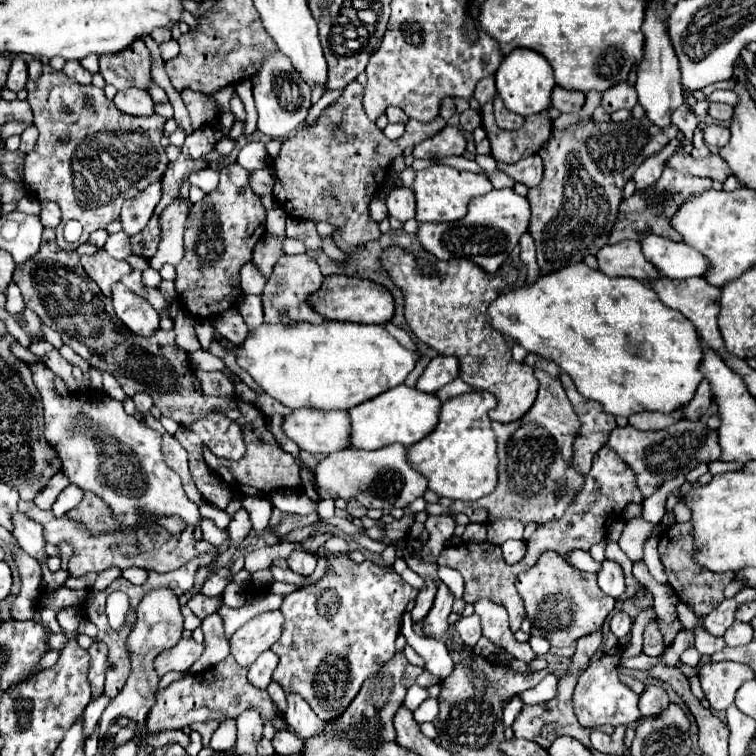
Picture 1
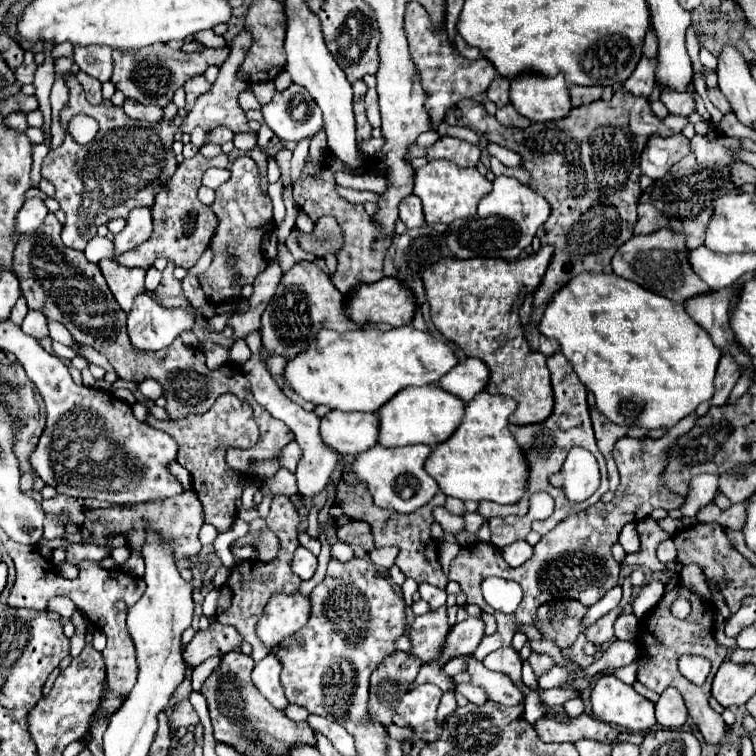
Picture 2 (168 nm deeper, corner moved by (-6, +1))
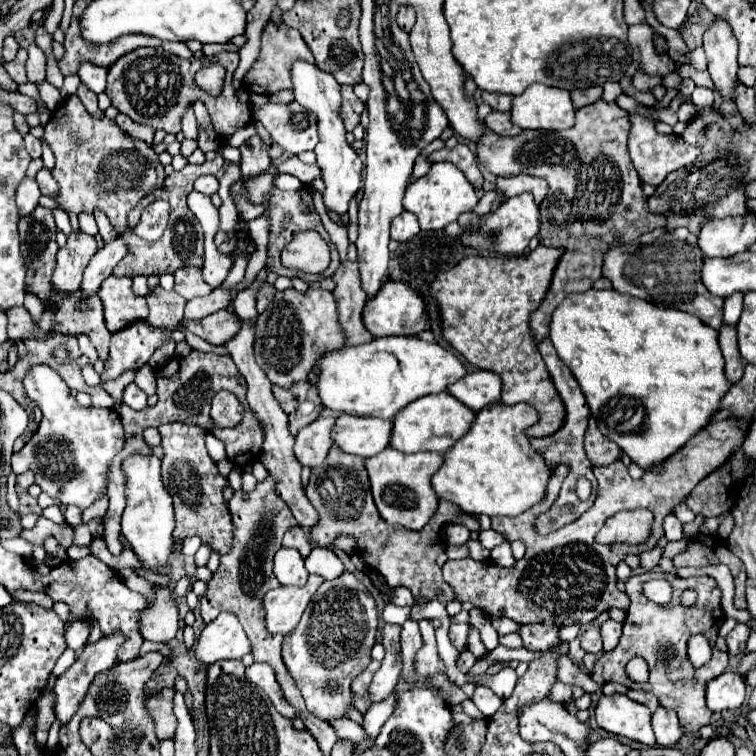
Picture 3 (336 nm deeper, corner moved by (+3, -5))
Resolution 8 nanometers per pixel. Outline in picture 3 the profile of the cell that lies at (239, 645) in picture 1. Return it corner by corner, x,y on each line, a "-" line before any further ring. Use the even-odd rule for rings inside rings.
310,574
304,586
278,586
264,596
264,610
266,610
266,628
272,634
290,634
300,622
304,608
308,606
310,598
324,582
322,576

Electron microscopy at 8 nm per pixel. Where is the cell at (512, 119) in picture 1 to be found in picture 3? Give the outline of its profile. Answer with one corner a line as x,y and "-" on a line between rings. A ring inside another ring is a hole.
492,110
486,118
484,118
486,126
496,132
498,136
518,136
520,134
520,128
512,122
510,118
510,112
496,112

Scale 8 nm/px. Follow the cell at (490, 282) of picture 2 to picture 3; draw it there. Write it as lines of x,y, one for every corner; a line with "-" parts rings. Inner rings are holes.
538,246
526,256
468,256
452,270
440,274
436,282
430,286
430,294
440,304
440,316
442,316
442,334
444,338
476,368
496,372
502,380
502,402
514,406
516,402
528,402
536,406
540,414
538,426
528,428
528,436
552,436
560,426
564,424
564,402
556,394
554,382
544,366
544,360
536,348
536,340
530,332
530,314
540,306
544,300
548,286
552,282
552,274
558,266
560,256
564,254
564,248
550,248
550,246

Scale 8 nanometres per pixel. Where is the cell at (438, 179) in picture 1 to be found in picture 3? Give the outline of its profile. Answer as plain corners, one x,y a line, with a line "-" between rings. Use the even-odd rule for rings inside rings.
436,162
426,176
408,184
406,194
404,194
404,208
416,214
422,230
442,230
450,222
456,222
456,218
462,212
472,212
476,204
478,204
478,198
472,184
450,162

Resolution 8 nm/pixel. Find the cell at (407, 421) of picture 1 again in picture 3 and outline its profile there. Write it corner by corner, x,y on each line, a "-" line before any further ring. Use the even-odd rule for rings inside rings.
450,392
424,396
424,398
418,398
416,402
410,402
404,410
400,410
400,414
396,414
390,446
400,450
400,452
408,452
408,454
410,452
422,452
422,450
444,454
464,434
468,434
474,420
476,420
476,412
470,410
460,400
456,400

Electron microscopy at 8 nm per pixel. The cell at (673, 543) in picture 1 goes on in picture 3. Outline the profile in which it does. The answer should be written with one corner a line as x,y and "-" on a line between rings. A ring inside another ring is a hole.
696,536
696,540
690,540
690,546
686,552
674,556
674,566
706,566
706,564
726,564
732,570
734,582
736,582
736,596
734,604
738,609
747,609
746,581
747,573
740,558
730,554
730,550
720,542
718,536

